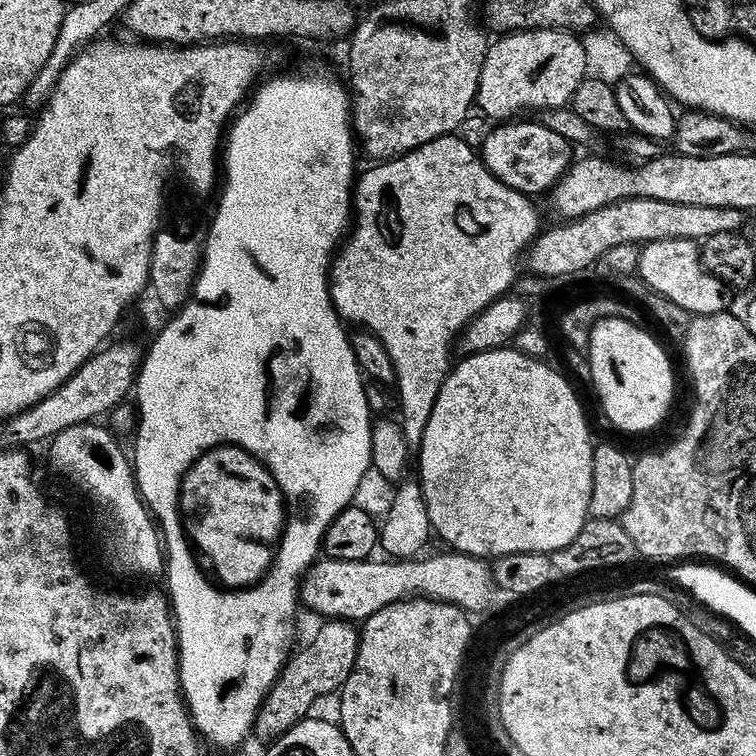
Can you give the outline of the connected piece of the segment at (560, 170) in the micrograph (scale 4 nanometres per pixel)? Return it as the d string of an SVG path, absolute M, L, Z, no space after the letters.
M516 118L492 126L484 136L484 145L479 145L478 151L480 159L490 174L494 174L494 178L532 198L535 197L535 192L547 193L555 188L574 163L574 148L566 138L562 138L562 134L550 130L550 126L524 119L528 118Z

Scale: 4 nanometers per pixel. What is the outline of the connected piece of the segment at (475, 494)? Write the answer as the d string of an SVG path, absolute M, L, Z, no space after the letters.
M513 346L495 348L489 352L473 352L463 357L460 365L449 371L444 385L438 390L434 410L430 410L430 422L418 445L420 451L420 476L418 483L426 498L426 510L430 514L432 531L445 540L449 549L463 552L466 556L477 558L495 558L519 552L558 551L566 542L574 542L574 534L582 530L584 521L589 519L590 482L592 481L592 450L594 439L588 433L588 420L584 417L584 408L576 397L574 389L568 385L564 376L559 376L543 359L536 359L518 351Z

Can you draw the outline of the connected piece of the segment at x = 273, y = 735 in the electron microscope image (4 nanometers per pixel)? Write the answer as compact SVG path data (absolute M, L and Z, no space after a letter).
M325 619L324 624L312 636L312 641L305 648L297 647L285 663L284 669L270 686L266 698L252 723L252 732L263 742L271 742L282 738L286 730L290 730L309 715L312 703L327 690L328 684L333 690L343 688L350 670L354 670L354 662L360 645L360 633L355 623L347 620Z

